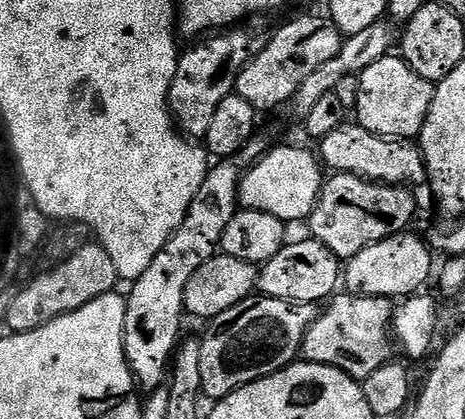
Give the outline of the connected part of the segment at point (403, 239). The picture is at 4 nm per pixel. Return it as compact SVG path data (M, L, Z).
M413 231L396 233L393 237L383 239L363 251L359 255L348 258L343 265L343 285L345 285L350 294L354 297L388 297L390 299L408 299L414 295L420 294L421 289L429 281L429 276L434 276L435 265L433 269L433 259L430 248L424 245L419 238L413 234Z

